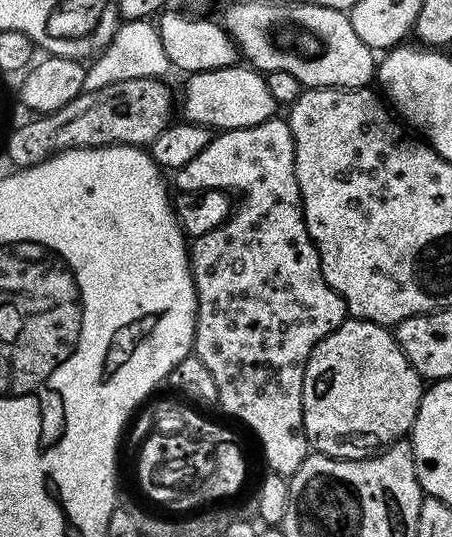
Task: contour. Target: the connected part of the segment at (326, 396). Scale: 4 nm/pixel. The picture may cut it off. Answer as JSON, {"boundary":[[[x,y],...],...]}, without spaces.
{"boundary":[[[348,317],[333,333],[317,343],[307,358],[303,377],[303,427],[308,443],[318,453],[328,454],[330,458],[370,458],[410,435],[424,389],[424,379],[411,367],[388,327]]]}

